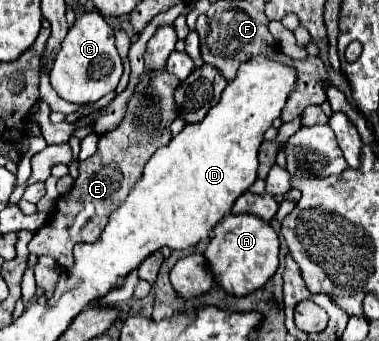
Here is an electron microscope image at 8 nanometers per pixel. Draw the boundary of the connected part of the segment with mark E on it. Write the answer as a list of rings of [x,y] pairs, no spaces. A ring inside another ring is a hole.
[[[168,72],[142,74],[142,82],[136,88],[134,98],[130,100],[122,124],[116,130],[102,134],[96,154],[78,164],[80,174],[74,182],[74,188],[66,196],[60,196],[60,204],[56,204],[50,222],[34,232],[34,238],[28,244],[30,254],[50,256],[64,270],[72,270],[74,244],[96,242],[96,238],[100,238],[112,210],[120,208],[120,202],[124,202],[128,190],[132,190],[132,186],[140,180],[142,168],[148,158],[160,146],[166,146],[170,142],[170,124],[176,120],[174,90],[178,84],[180,80]],[[78,214],[84,214],[84,218],[76,220]]]

